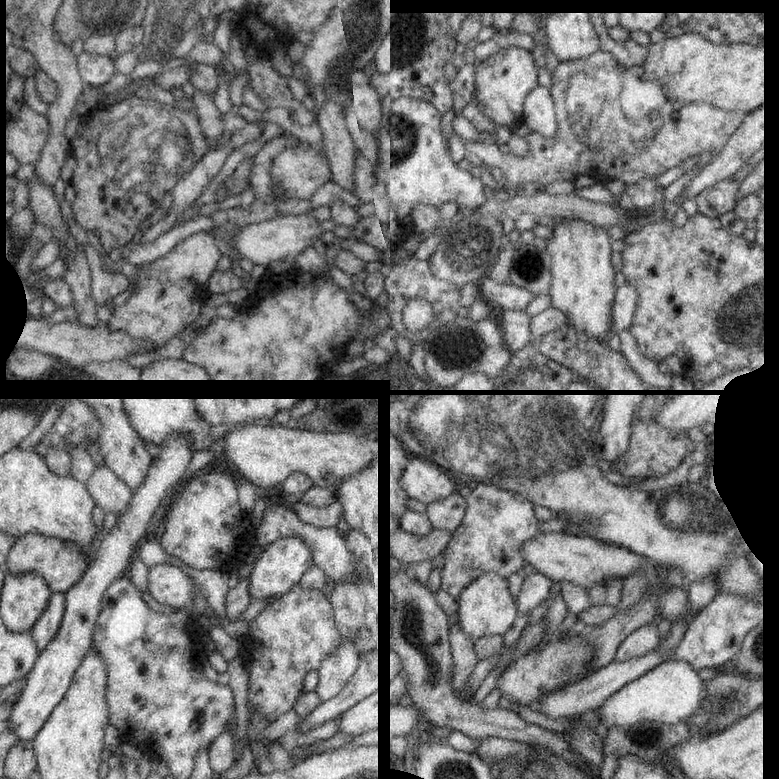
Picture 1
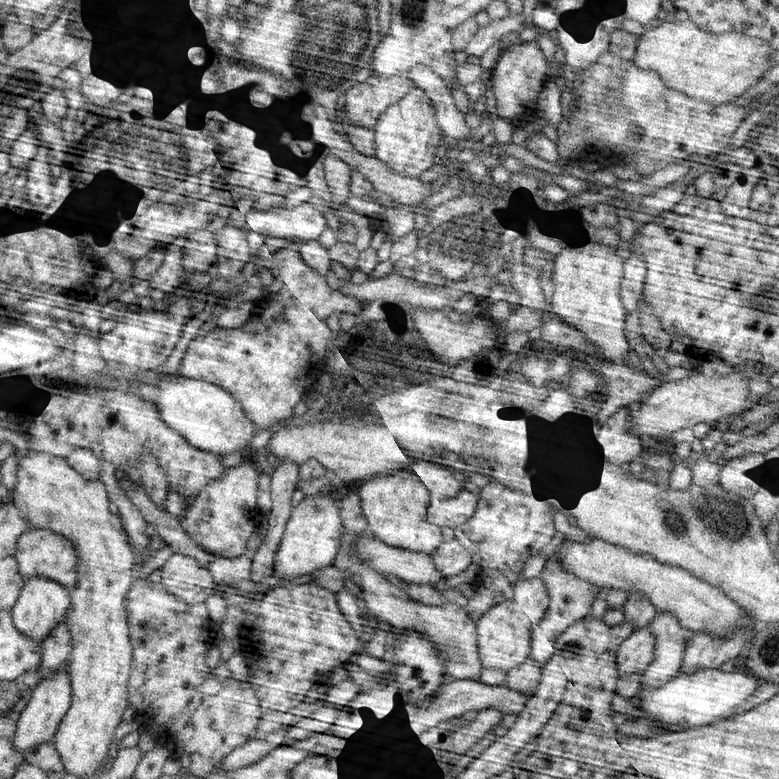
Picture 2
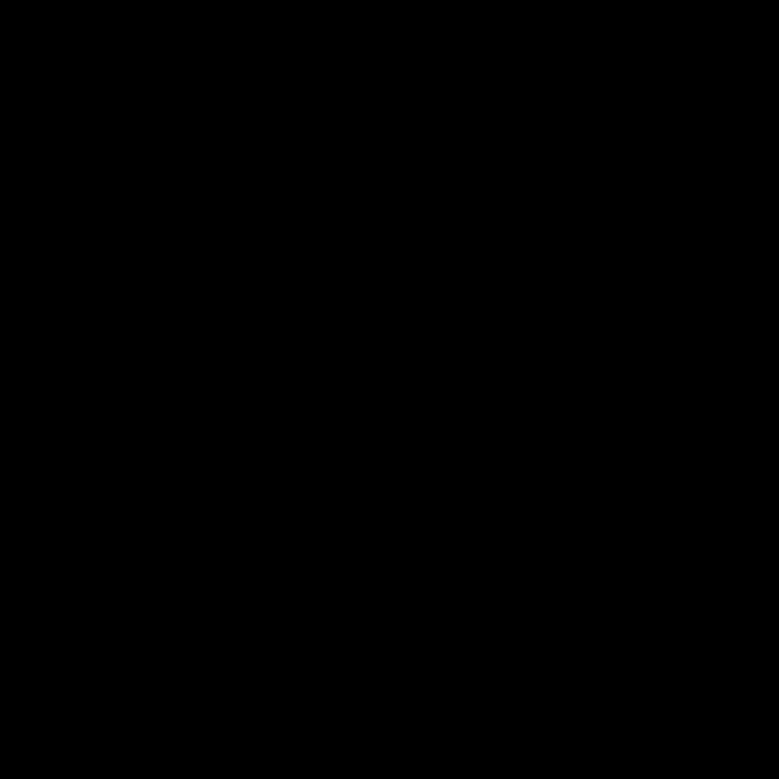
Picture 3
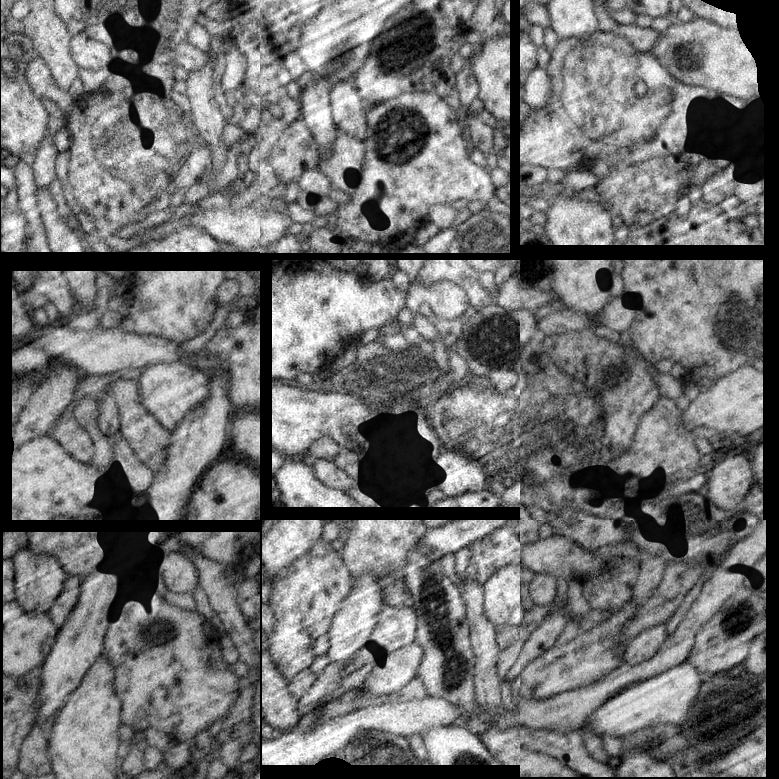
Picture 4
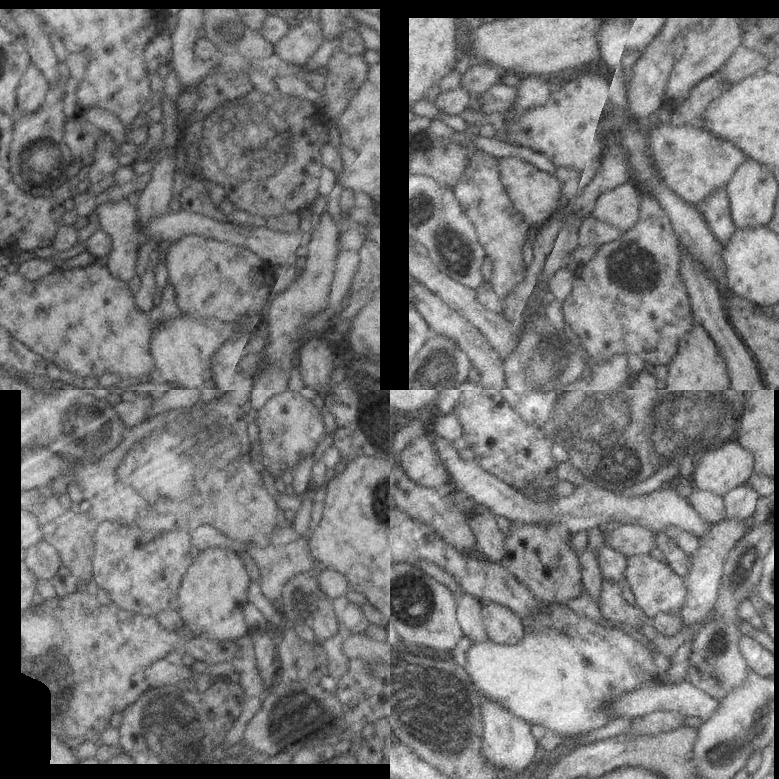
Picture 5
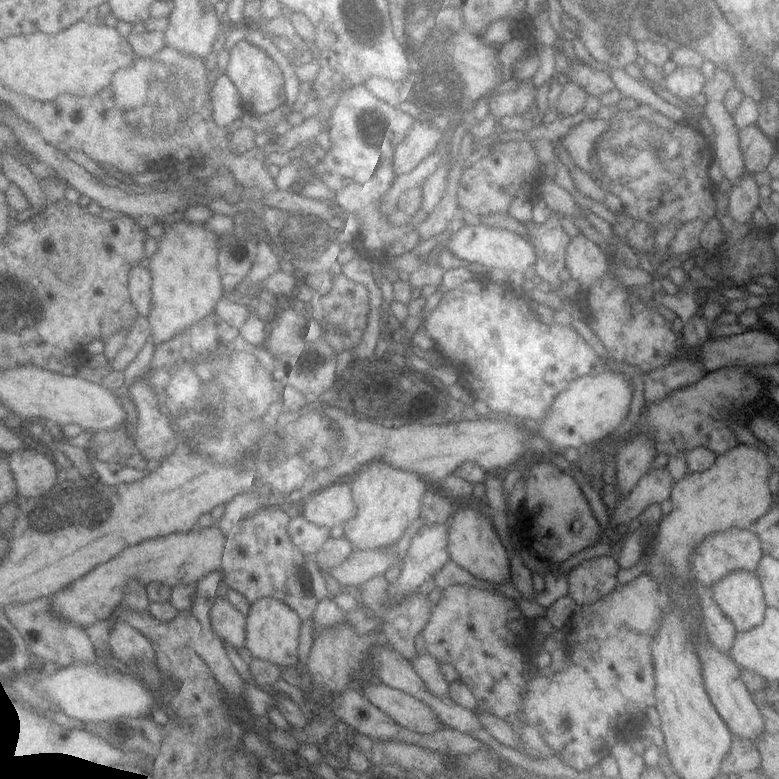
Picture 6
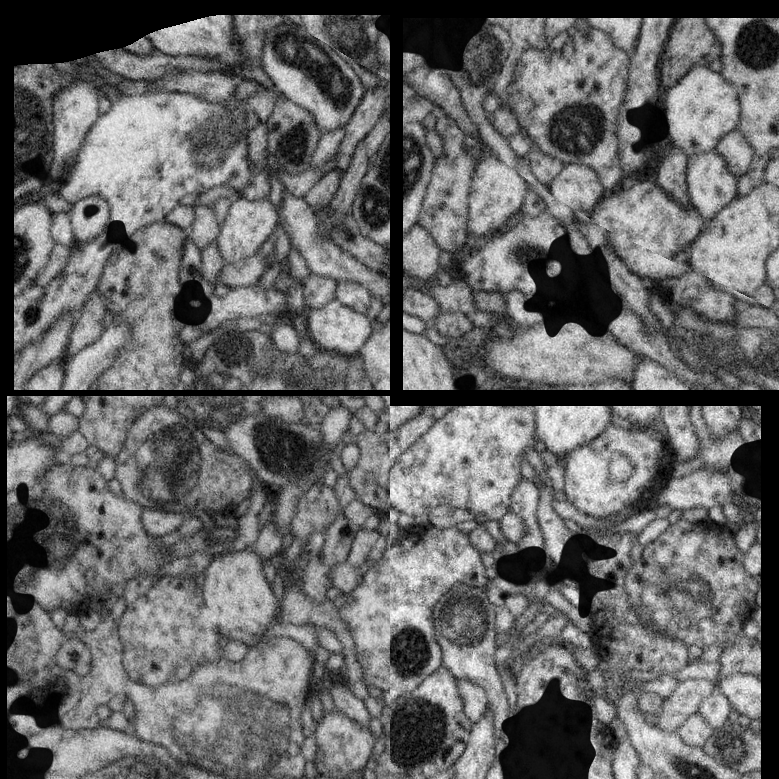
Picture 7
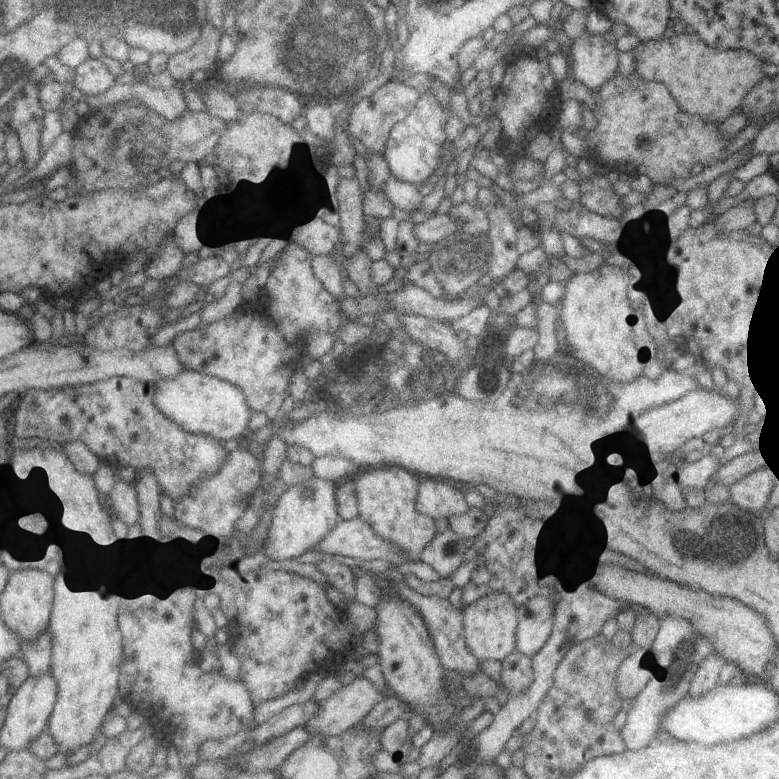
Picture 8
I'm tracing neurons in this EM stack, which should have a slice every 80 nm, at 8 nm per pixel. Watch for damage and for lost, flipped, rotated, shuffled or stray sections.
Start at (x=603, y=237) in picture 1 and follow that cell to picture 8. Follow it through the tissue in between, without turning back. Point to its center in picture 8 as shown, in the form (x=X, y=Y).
(x=597, y=320)

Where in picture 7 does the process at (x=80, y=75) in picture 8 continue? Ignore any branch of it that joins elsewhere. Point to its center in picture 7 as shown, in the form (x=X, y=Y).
(x=748, y=694)

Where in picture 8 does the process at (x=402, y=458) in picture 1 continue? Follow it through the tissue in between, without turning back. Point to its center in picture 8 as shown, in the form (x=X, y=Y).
(x=385, y=495)

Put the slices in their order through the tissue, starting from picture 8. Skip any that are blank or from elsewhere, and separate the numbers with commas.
8, 2, 6, 1, 4, 5, 7

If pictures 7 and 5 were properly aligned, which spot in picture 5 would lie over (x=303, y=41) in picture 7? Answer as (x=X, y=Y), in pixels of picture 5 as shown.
(x=742, y=755)

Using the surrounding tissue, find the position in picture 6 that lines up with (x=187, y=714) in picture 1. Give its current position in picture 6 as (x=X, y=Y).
(x=575, y=705)

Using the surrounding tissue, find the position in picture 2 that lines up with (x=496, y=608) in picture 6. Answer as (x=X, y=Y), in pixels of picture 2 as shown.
(x=286, y=608)

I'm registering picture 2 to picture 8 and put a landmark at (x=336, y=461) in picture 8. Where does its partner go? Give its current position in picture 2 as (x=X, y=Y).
(x=345, y=475)

